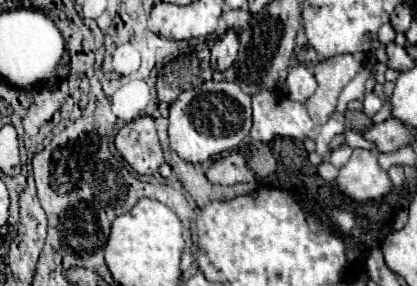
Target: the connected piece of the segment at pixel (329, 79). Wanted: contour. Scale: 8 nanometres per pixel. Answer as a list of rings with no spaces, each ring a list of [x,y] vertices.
[[[336,55],[316,63],[314,77],[318,81],[318,89],[306,101],[308,115],[312,115],[314,123],[326,123],[330,119],[342,87],[354,79],[358,69],[362,69],[362,63],[356,61],[354,55]]]

